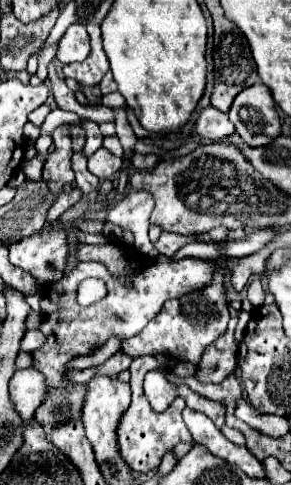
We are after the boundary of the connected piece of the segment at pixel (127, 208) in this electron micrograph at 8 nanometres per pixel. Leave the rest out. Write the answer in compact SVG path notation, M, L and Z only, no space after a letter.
M130 191L120 203L112 203L106 211L106 219L134 233L134 249L139 255L149 257L152 243L148 241L148 217L154 209L154 201L148 193Z

